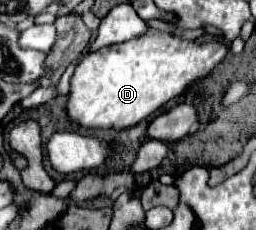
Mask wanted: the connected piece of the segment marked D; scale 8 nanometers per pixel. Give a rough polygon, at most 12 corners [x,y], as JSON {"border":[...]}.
{"border":[[155,28],[75,66],[83,128],[131,128],[207,76],[223,44]]}

